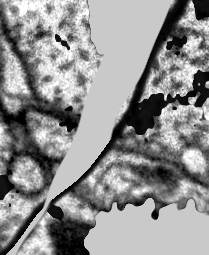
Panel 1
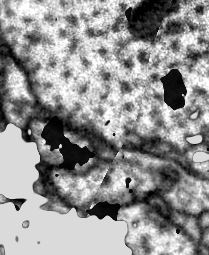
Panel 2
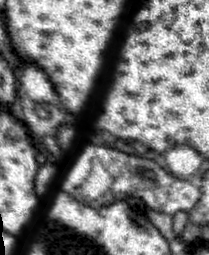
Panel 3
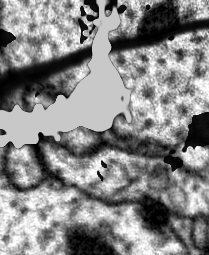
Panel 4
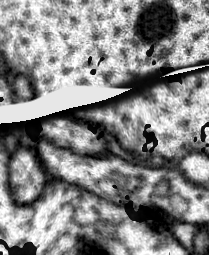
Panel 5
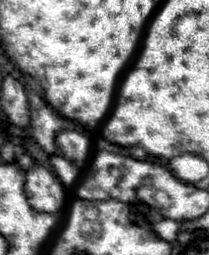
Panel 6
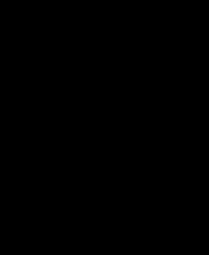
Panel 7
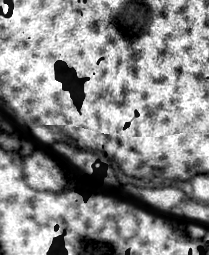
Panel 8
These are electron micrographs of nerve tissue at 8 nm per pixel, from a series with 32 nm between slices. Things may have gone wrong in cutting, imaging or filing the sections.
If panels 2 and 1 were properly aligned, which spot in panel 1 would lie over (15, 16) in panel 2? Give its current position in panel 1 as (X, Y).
(19, 12)

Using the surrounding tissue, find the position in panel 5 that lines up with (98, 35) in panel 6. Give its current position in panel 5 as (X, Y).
(78, 35)

